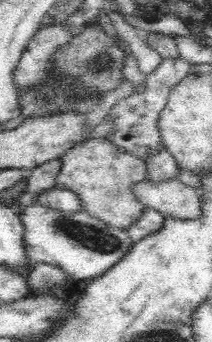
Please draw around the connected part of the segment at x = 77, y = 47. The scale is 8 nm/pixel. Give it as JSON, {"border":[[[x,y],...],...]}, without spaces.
{"border":[[[86,24],[72,41],[58,49],[50,59],[48,79],[40,85],[18,89],[18,104],[23,118],[28,116],[45,116],[58,112],[78,112],[74,109],[74,102],[80,98],[98,96],[98,99],[112,91],[123,80],[123,51],[113,37],[106,35],[100,26]]]}

